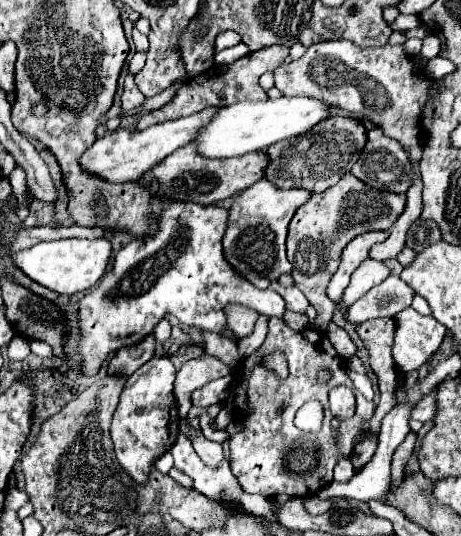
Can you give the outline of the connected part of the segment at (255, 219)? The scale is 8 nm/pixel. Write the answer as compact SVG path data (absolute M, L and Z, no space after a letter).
M261 180L249 186L237 196L231 206L229 228L225 232L223 248L225 258L257 288L267 288L271 280L277 280L283 272L291 272L291 264L285 256L285 238L289 220L295 216L295 210L305 204L315 192L305 188L277 188L271 180Z

